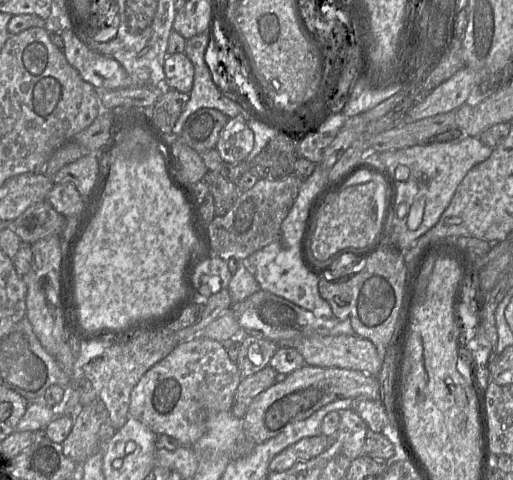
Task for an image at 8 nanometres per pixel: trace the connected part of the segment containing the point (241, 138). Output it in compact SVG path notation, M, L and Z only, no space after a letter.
M242 117L229 119L222 129L216 150L227 164L246 160L254 147L254 133Z

